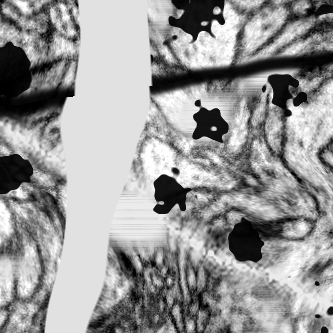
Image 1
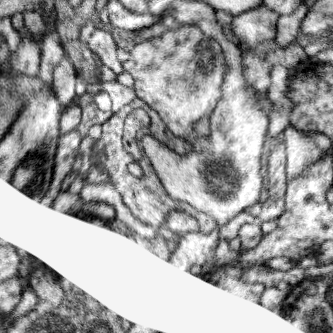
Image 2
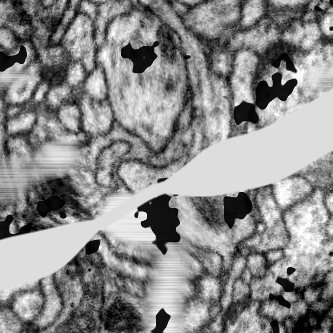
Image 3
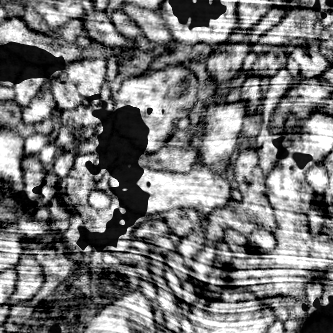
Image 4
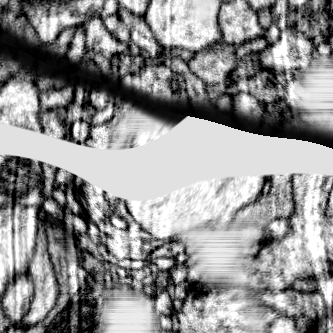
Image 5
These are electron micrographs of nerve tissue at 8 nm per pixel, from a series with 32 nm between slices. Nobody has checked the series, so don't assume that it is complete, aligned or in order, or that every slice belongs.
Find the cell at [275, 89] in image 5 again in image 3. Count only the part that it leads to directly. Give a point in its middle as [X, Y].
[265, 34]

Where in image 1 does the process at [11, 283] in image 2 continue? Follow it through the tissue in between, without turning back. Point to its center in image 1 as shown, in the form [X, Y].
[0, 288]

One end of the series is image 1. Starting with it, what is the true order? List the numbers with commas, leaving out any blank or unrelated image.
1, 4, 5, 3, 2

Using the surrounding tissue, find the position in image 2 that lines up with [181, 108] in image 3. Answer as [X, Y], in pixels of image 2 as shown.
[204, 112]

